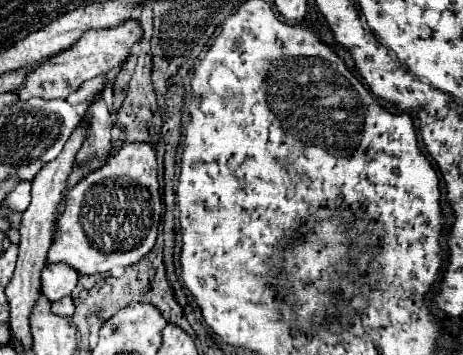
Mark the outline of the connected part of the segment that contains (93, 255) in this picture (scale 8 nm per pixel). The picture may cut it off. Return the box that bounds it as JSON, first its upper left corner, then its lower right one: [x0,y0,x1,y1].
[48,143,162,275]

